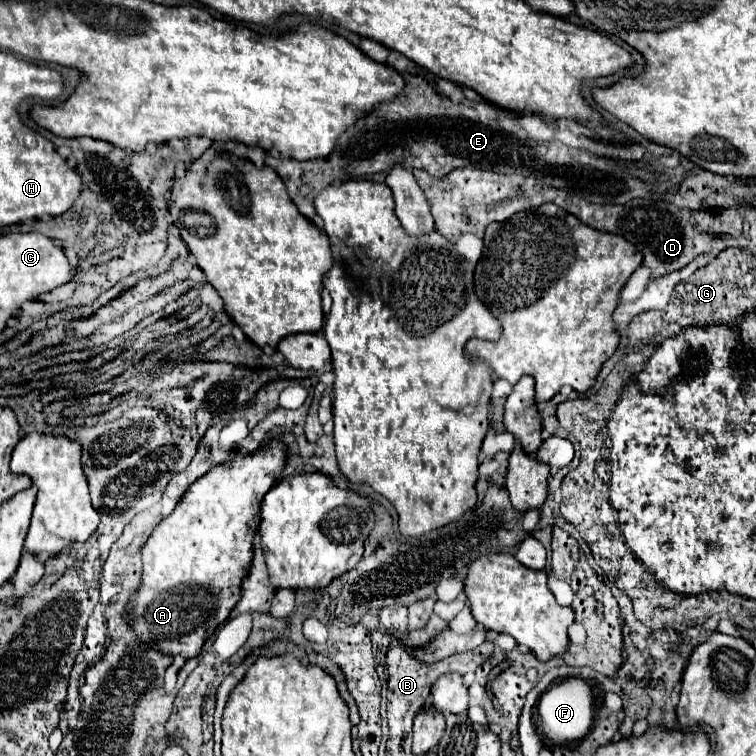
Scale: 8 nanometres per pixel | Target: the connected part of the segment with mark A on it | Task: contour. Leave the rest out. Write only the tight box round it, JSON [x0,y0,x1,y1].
[127,441,285,659]

